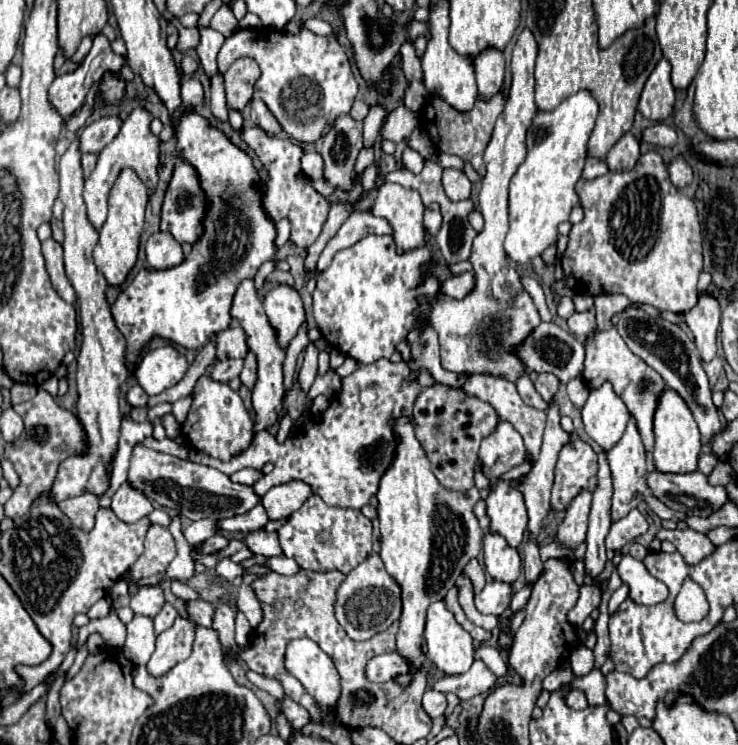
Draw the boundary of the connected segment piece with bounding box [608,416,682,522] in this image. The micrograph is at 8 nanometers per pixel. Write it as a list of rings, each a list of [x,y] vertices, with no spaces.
[[[632,416],[624,436],[620,438],[620,442],[608,452],[608,464],[612,470],[612,480],[614,480],[614,496],[612,496],[612,520],[620,520],[624,518],[632,508],[636,508],[640,502],[646,502],[654,514],[658,514],[664,520],[682,520],[682,512],[674,512],[668,510],[668,506],[664,506],[662,502],[656,502],[656,498],[652,498],[652,494],[648,494],[648,486],[646,486],[646,450],[642,444],[642,436],[638,432],[636,426],[636,418]]]

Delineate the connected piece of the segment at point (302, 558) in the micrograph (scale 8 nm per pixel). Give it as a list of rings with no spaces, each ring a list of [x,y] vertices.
[[[310,496],[290,520],[278,530],[280,546],[288,558],[294,558],[304,570],[340,570],[348,574],[372,550],[372,522],[354,508],[328,506],[320,496]]]

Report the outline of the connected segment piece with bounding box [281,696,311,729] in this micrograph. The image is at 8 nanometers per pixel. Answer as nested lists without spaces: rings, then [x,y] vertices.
[[[286,696],[281,702],[284,715],[295,729],[301,729],[311,721],[309,712],[290,697]]]

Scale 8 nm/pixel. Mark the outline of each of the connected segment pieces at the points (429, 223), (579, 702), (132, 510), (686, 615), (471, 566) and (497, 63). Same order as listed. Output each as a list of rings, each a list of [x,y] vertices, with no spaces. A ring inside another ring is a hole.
[[[430,208],[424,210],[424,226],[428,228],[428,232],[430,232],[432,238],[436,236],[436,230],[440,228],[440,222],[442,222],[440,212],[434,212],[434,210],[430,210]]]
[[[572,690],[572,692],[568,692],[568,694],[564,696],[564,702],[566,702],[570,708],[574,708],[574,710],[582,710],[582,708],[588,706],[586,696],[584,696],[584,692],[580,692],[580,690]]]
[[[124,482],[120,486],[120,490],[114,494],[112,498],[112,510],[114,514],[126,522],[126,524],[134,524],[138,522],[140,518],[148,516],[154,508],[150,504],[148,498],[144,498],[144,494],[140,494],[138,490],[132,490],[128,486],[128,482]]]
[[[690,576],[684,580],[682,590],[676,596],[674,608],[676,608],[676,616],[682,622],[700,622],[708,616],[710,610],[704,590]]]
[[[472,558],[472,560],[468,562],[468,566],[464,568],[464,576],[472,582],[472,586],[474,586],[474,590],[476,590],[476,592],[480,592],[480,590],[484,588],[484,584],[486,584],[484,568],[480,566],[480,562],[478,562],[476,558]]]
[[[484,48],[474,58],[478,94],[482,98],[494,96],[504,82],[504,54],[498,48]]]

